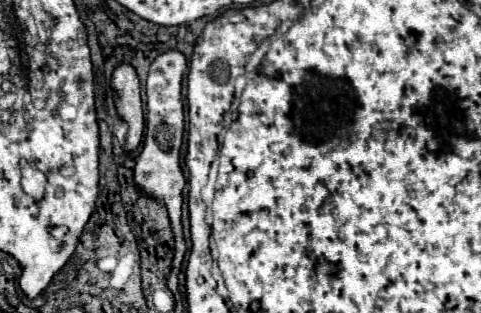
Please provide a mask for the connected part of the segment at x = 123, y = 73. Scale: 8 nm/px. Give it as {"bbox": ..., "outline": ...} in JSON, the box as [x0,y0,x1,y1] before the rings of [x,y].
{"bbox":[112,64,144,152],"outline":[[[122,64],[114,70],[112,76],[112,88],[116,90],[116,108],[120,116],[128,122],[130,130],[124,142],[124,150],[130,152],[134,150],[140,140],[142,140],[142,130],[144,130],[144,114],[142,114],[142,104],[140,104],[140,88],[138,88],[138,76],[132,66]]]}

